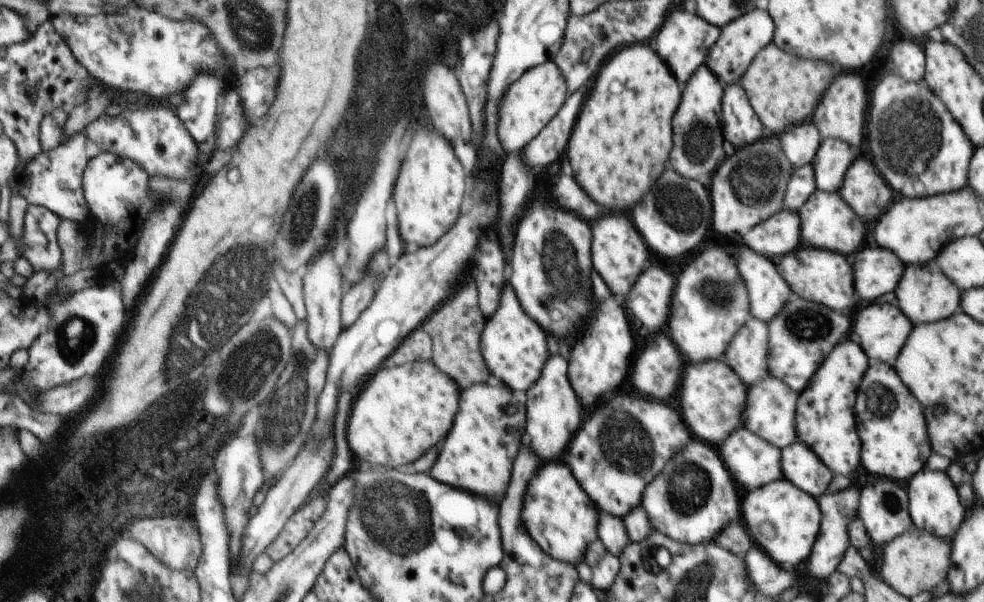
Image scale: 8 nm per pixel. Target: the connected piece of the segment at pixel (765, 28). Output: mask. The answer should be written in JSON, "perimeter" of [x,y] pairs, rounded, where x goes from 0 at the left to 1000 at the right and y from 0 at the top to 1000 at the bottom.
{"perimeter":[[[767,13],[764,20],[751,27],[733,47],[730,66],[720,85],[716,106],[735,143],[752,140],[754,126],[764,106],[766,95],[774,80],[786,70],[787,51],[788,40],[780,18]]]}

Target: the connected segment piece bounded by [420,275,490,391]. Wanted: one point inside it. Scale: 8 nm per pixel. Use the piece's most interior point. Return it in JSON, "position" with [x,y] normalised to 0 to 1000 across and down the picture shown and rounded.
{"position":[463,543]}

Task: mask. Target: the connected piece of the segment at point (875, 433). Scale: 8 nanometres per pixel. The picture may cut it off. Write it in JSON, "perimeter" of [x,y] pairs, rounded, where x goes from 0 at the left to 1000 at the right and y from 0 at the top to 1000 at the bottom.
{"perimeter":[[[892,598],[883,600],[882,615],[872,641],[868,681],[870,718],[876,734],[874,767],[882,784],[916,804],[941,777],[941,767],[948,751],[941,691],[937,671],[933,671],[933,664],[925,658],[923,645],[915,635],[909,608]]]}

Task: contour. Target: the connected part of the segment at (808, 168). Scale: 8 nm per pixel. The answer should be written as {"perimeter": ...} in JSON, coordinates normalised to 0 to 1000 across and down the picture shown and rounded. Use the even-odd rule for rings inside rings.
{"perimeter":[[[824,271],[807,281],[797,324],[797,346],[812,350],[829,314],[829,292]]]}

